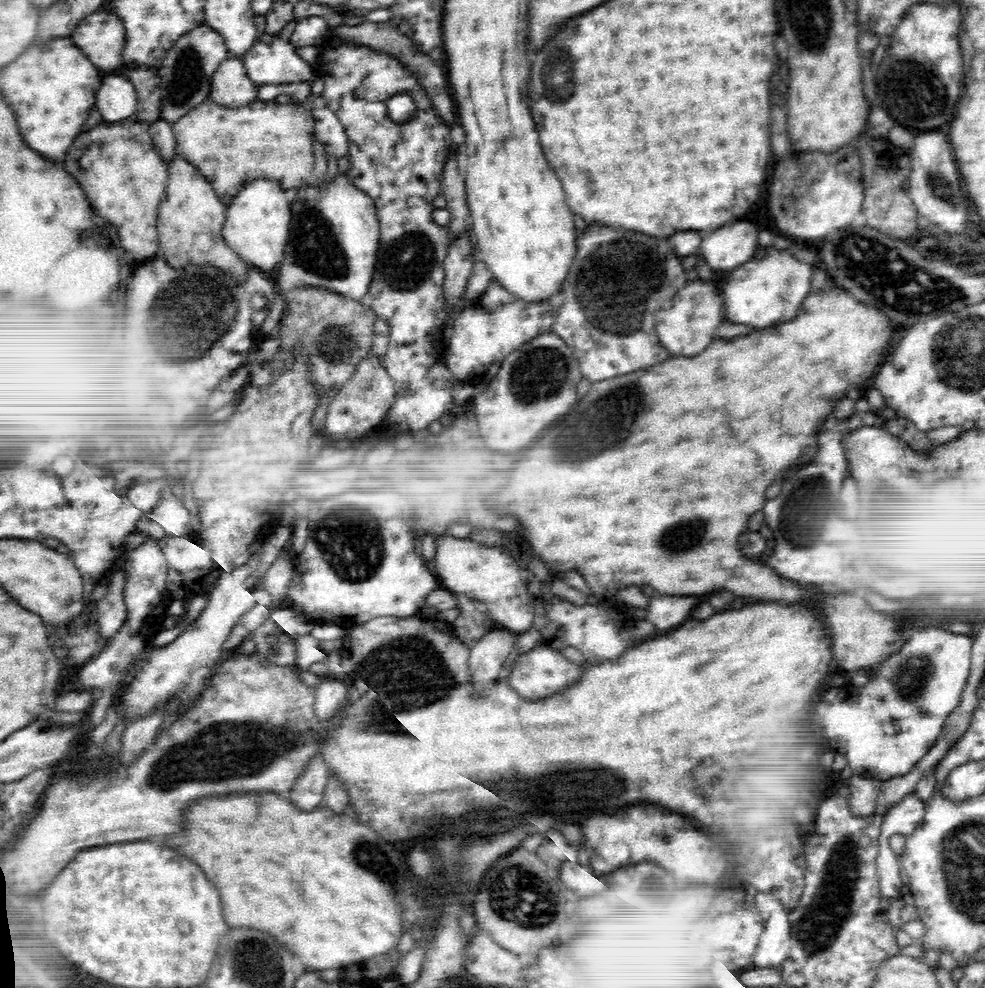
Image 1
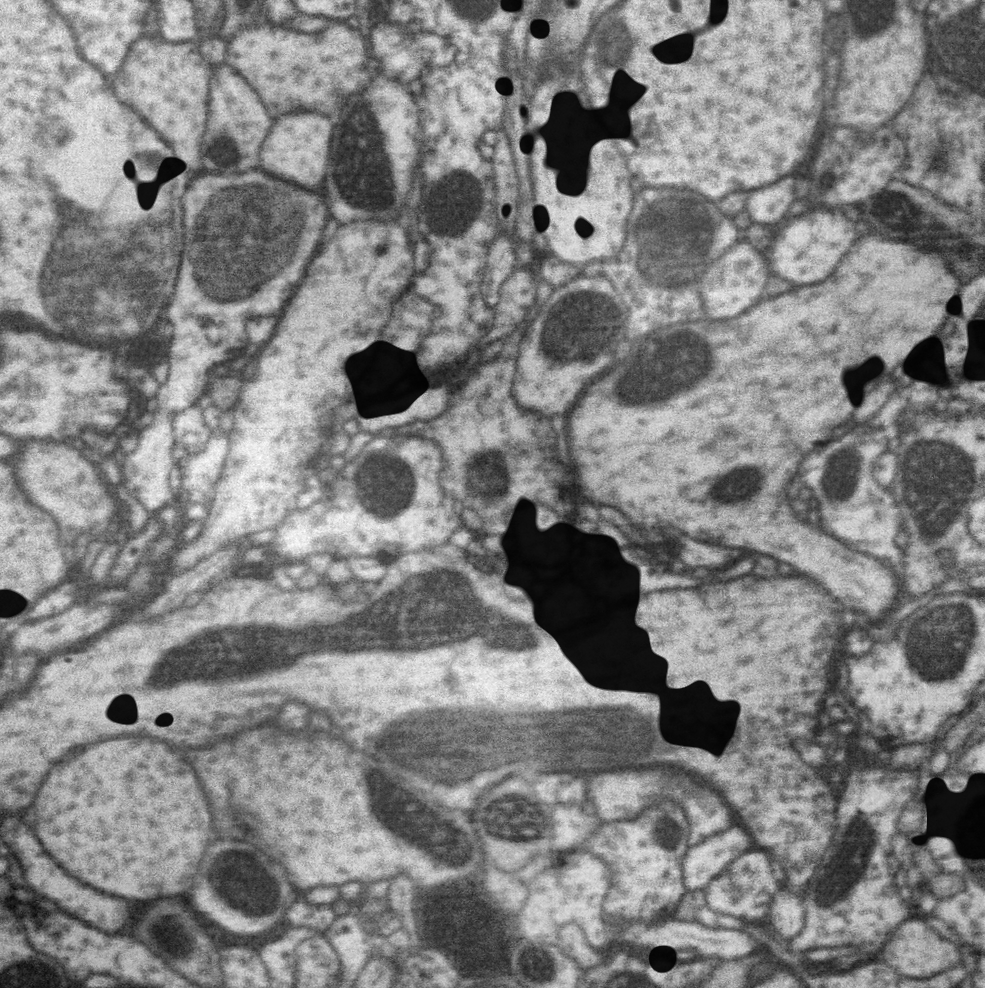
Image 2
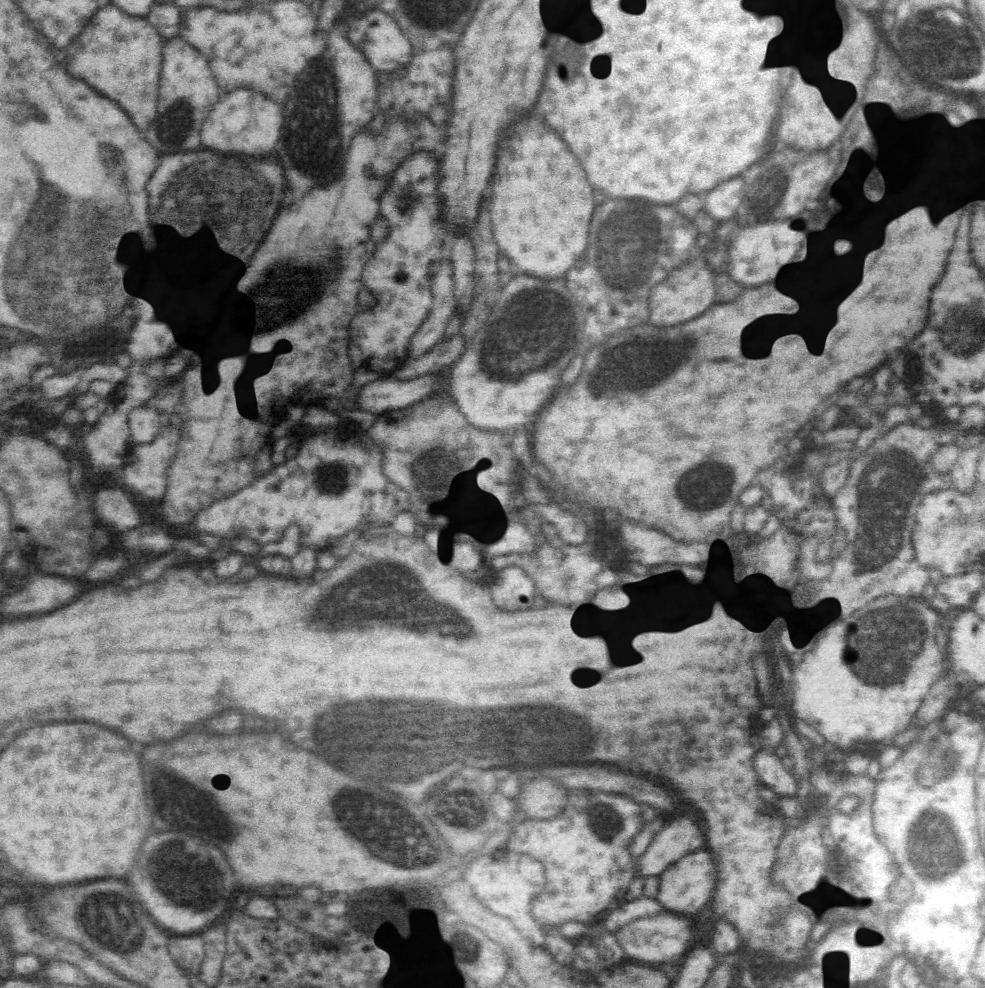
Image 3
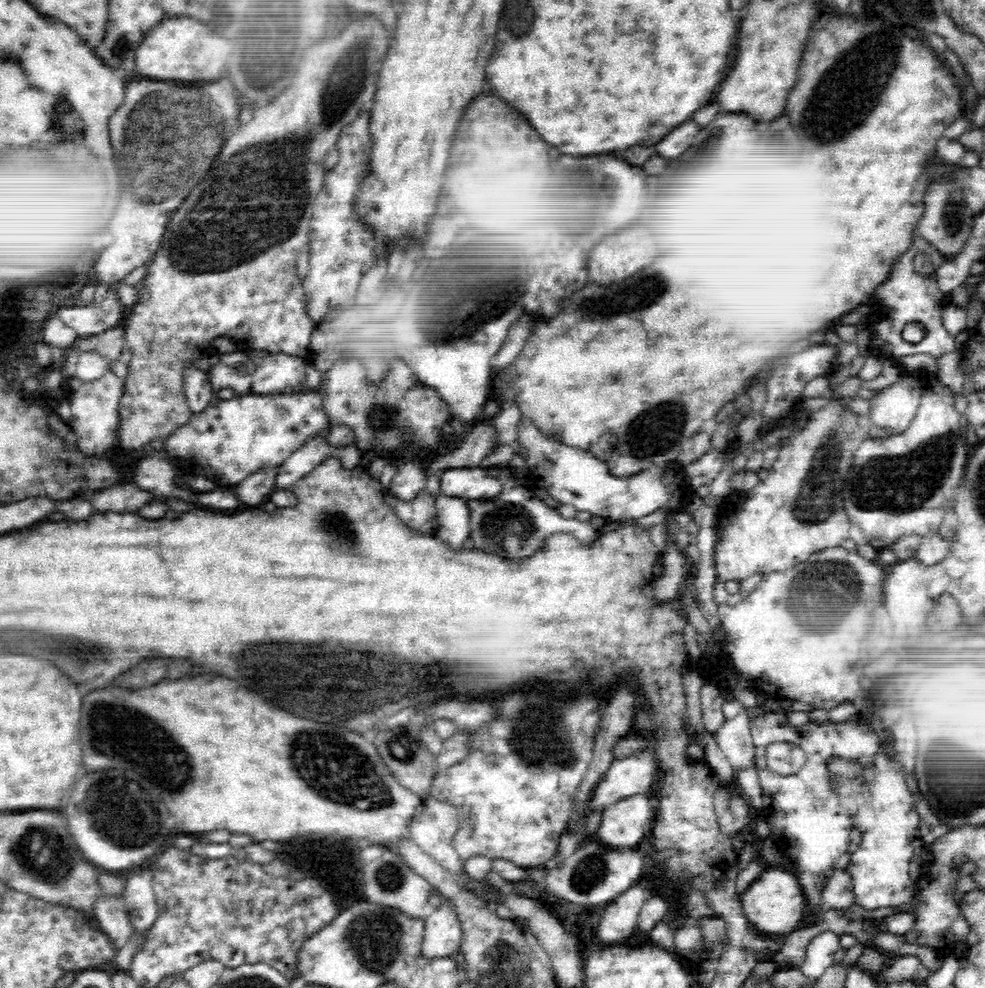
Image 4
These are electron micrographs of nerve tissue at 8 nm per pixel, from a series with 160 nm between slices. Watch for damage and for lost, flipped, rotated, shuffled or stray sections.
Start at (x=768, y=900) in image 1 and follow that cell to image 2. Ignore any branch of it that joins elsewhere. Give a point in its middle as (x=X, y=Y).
(x=786, y=914)

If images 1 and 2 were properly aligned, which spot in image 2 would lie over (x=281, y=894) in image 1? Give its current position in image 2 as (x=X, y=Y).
(x=270, y=804)

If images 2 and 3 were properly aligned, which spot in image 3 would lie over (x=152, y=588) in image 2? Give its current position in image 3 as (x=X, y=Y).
(x=98, y=575)

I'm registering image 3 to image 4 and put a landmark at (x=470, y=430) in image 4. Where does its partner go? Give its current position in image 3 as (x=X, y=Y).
(x=528, y=487)

